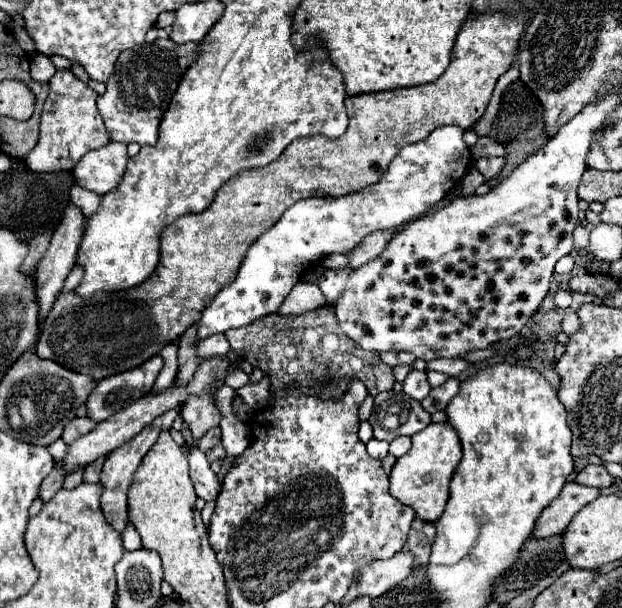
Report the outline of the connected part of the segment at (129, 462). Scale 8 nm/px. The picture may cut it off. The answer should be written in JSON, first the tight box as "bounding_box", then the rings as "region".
{"bounding_box":[99,408,179,534],"region":[[[175,408],[175,410],[171,410],[171,412],[165,412],[163,416],[155,418],[155,420],[151,422],[151,426],[143,428],[143,432],[139,432],[131,442],[127,442],[123,448],[111,452],[111,454],[105,458],[105,464],[103,464],[103,470],[101,470],[101,480],[99,480],[99,484],[103,486],[103,492],[101,492],[101,510],[103,510],[105,518],[107,518],[107,522],[109,522],[119,534],[123,534],[123,530],[125,530],[125,526],[127,526],[127,490],[129,490],[129,486],[131,486],[131,478],[133,478],[137,466],[141,464],[143,456],[145,456],[145,454],[149,452],[149,448],[157,442],[161,430],[171,428],[171,424],[173,424],[173,420],[175,420],[177,416],[179,416],[179,408]]]}

